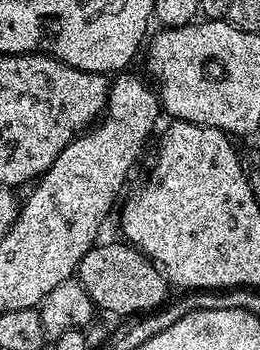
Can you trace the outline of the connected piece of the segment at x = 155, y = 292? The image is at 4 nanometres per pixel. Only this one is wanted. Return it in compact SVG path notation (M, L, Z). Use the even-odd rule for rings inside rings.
M101 242L93 246L79 265L79 282L100 311L132 317L160 309L171 292L166 275L130 243L119 242Z

